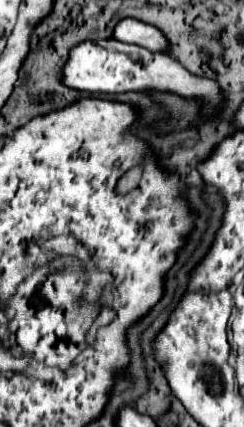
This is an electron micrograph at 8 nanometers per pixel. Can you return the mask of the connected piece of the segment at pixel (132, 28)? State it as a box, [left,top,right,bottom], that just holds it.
[113,19,167,53]

